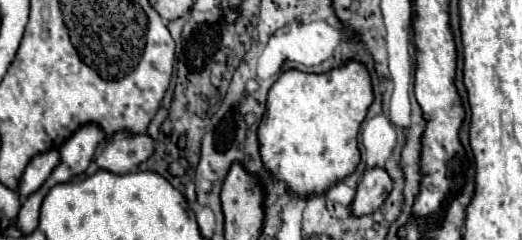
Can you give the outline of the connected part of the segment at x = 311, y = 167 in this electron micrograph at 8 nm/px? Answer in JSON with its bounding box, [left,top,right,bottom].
[258,60,372,198]

